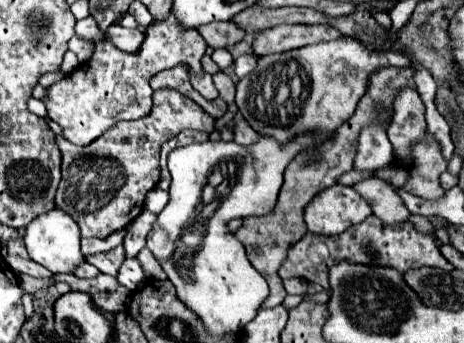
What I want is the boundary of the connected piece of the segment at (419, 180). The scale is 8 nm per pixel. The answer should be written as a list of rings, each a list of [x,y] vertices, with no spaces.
[[[427,134],[427,142],[419,142],[415,146],[415,166],[411,166],[411,178],[405,184],[405,190],[427,198],[439,200],[445,196],[445,190],[437,182],[437,176],[447,170],[447,162],[441,156],[441,148],[431,134]]]

